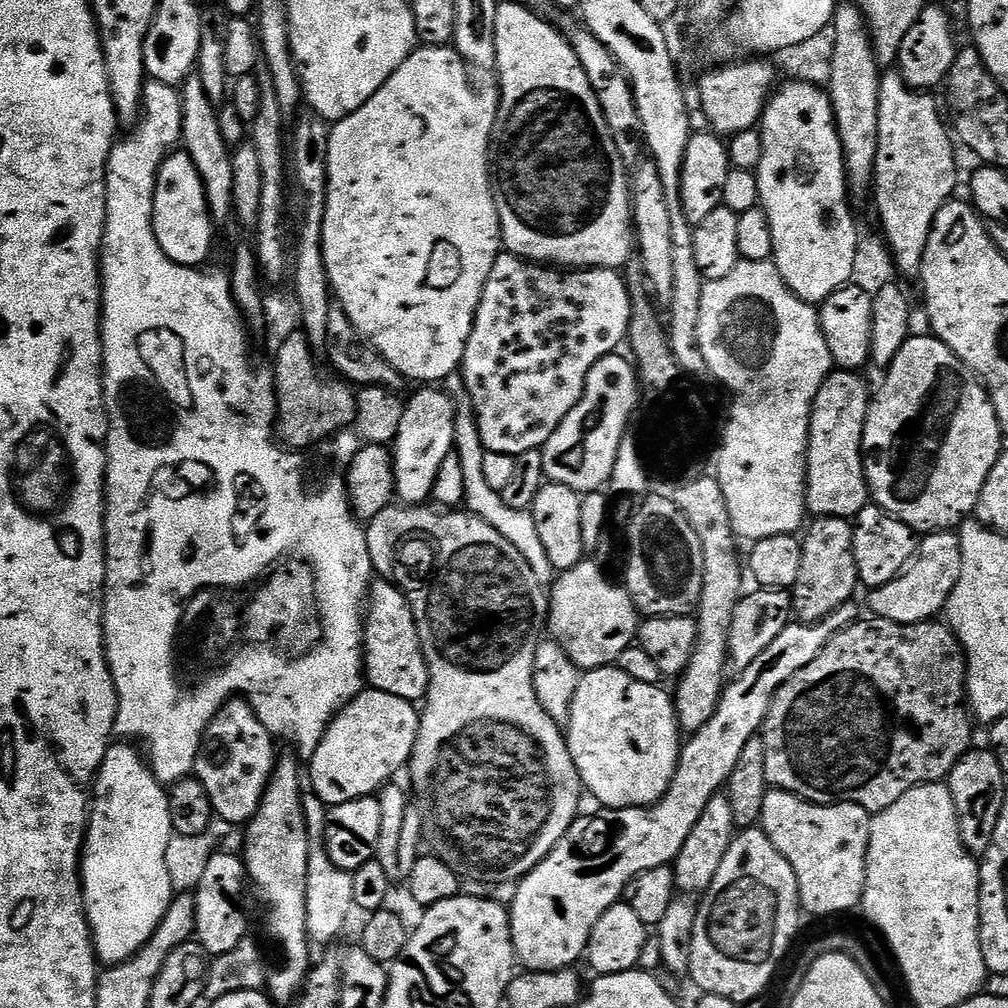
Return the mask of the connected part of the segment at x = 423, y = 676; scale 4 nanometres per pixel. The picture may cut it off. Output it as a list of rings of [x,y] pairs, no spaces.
[[[383,578],[373,579],[368,590],[366,615],[362,620],[362,672],[366,677],[367,687],[377,688],[386,694],[394,694],[394,698],[420,702],[428,695],[428,667],[418,638],[418,626],[414,622],[414,614],[403,592],[395,584]]]

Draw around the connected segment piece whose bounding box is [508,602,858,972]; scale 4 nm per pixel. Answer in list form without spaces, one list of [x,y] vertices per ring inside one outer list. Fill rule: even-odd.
[[[852,602],[844,604],[834,610],[834,614],[816,624],[788,623],[782,634],[778,634],[778,638],[774,638],[774,642],[770,642],[770,646],[766,646],[766,650],[762,650],[762,654],[758,654],[758,658],[754,658],[754,662],[750,662],[750,666],[746,666],[746,670],[735,677],[736,681],[733,684],[731,681],[725,687],[710,722],[706,722],[706,726],[691,733],[683,741],[674,778],[659,802],[649,808],[604,808],[596,810],[600,812],[593,816],[577,816],[558,846],[554,846],[552,853],[530,875],[515,885],[516,897],[510,903],[508,921],[512,927],[512,945],[517,961],[527,971],[558,972],[575,965],[575,960],[587,953],[590,934],[598,918],[602,918],[602,914],[606,914],[610,906],[618,903],[624,895],[624,887],[638,874],[654,870],[658,866],[669,866],[675,861],[690,830],[694,830],[698,818],[702,818],[702,810],[710,806],[710,798],[717,796],[727,785],[730,774],[734,774],[734,766],[738,766],[738,754],[742,754],[746,742],[750,742],[750,738],[757,736],[763,729],[768,707],[776,691],[790,678],[794,678],[794,674],[798,674],[802,666],[810,666],[810,662],[818,658],[822,646],[830,642],[835,632],[841,632],[846,626],[856,623],[858,613],[854,605]]]

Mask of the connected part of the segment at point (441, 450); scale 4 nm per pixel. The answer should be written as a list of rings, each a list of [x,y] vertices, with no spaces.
[[[424,386],[421,392],[413,394],[400,409],[400,421],[396,431],[396,439],[391,445],[392,473],[396,483],[394,496],[401,505],[420,506],[431,497],[434,488],[434,478],[438,476],[438,469],[442,462],[453,455],[456,444],[456,412],[452,409],[452,400],[444,392],[435,392],[435,387]]]

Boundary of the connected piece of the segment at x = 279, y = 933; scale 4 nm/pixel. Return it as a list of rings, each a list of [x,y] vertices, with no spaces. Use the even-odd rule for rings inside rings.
[[[281,755],[276,762],[276,768],[272,771],[272,777],[270,782],[266,786],[264,791],[264,797],[262,802],[258,806],[258,810],[254,814],[254,818],[249,820],[246,825],[246,831],[244,832],[244,847],[242,849],[242,859],[245,869],[248,873],[248,879],[254,885],[257,884],[260,887],[260,892],[264,895],[264,900],[268,903],[268,932],[272,935],[274,943],[280,947],[280,968],[269,967],[264,977],[264,988],[266,989],[266,995],[273,1005],[280,1006],[280,1004],[291,1005],[293,1001],[300,996],[304,986],[305,976],[309,973],[310,961],[308,962],[308,948],[310,949],[310,941],[308,939],[308,923],[306,922],[306,878],[308,877],[308,850],[310,847],[310,833],[308,830],[308,820],[304,816],[304,802],[302,799],[302,791],[300,792],[300,776],[302,780],[302,764],[295,760],[292,756]]]

